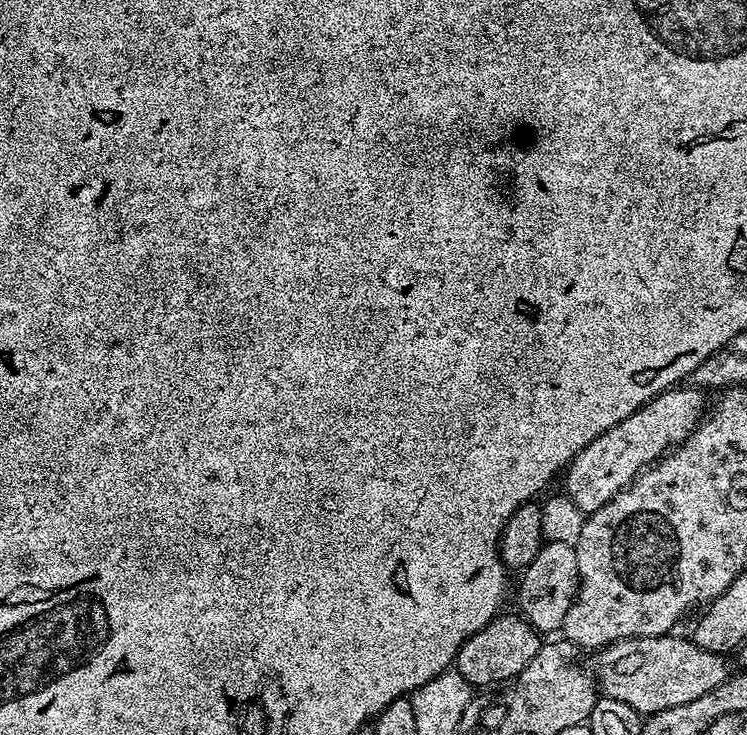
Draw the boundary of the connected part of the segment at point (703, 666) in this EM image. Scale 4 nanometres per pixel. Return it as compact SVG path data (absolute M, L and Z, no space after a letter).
M676 635L635 636L605 644L595 653L594 679L599 691L650 717L655 712L670 710L670 706L694 702L694 698L702 698L702 694L728 680L730 667L721 653L700 648L691 639Z

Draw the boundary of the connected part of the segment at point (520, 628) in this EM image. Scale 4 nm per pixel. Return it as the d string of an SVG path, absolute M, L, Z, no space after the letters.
M498 614L482 630L478 630L466 640L458 650L454 661L454 670L471 686L477 684L500 684L503 680L515 681L526 662L538 654L542 643L541 633L531 623L519 620L516 616Z

